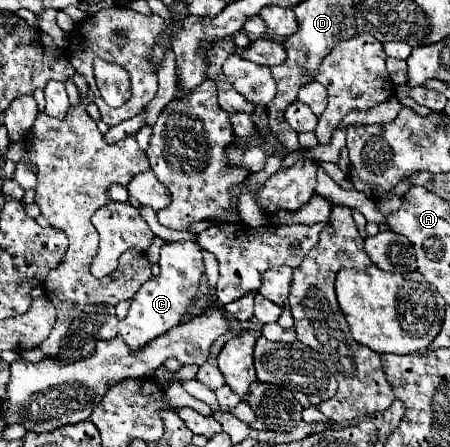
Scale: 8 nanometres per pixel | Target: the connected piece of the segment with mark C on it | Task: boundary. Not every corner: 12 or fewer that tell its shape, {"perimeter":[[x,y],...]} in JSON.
{"perimeter":[[164,242],[160,274],[118,334],[142,350],[184,320],[204,274],[198,242]]}

